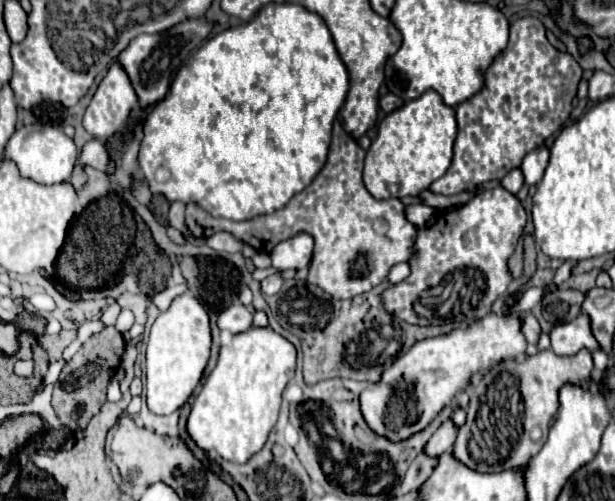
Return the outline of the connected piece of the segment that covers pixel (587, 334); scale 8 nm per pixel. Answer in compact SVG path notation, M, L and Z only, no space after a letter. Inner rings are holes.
M579 314L573 322L559 324L551 332L551 350L559 356L575 356L581 348L599 350L599 344L589 328L589 316Z

